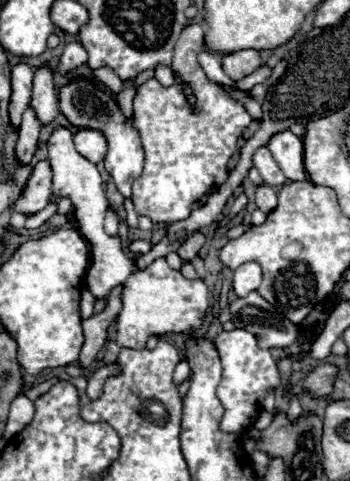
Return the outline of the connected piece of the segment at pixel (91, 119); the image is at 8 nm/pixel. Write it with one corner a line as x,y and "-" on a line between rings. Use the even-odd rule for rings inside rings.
76,79
70,85
66,85
60,93
60,109
62,113
68,117
68,121
72,125
76,125
78,129
96,129
100,133
106,135
108,139
108,155
104,159
106,163
106,171
112,175
118,191
122,193
122,197
132,197
132,183
134,179
140,175
142,171
142,163
144,163
144,149
140,143
140,137
136,135
136,129
132,127
132,121
126,121
114,95
102,87
98,87
92,81
86,79

